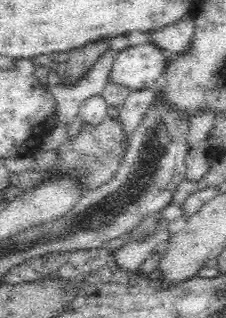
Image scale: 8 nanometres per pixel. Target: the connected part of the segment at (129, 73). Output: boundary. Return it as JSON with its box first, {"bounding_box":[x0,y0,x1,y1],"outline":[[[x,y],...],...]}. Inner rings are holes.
{"bounding_box":[109,43,168,91],"outline":[[[152,43],[126,47],[114,53],[109,80],[130,90],[148,88],[155,91],[156,82],[165,73],[168,64],[163,53]]]}

